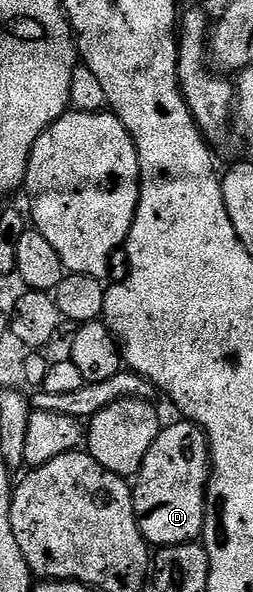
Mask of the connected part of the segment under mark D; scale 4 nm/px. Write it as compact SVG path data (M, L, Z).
M176 420L162 429L151 444L141 470L135 476L133 507L140 532L152 547L178 546L194 542L205 527L205 492L209 488L209 439L200 426Z

